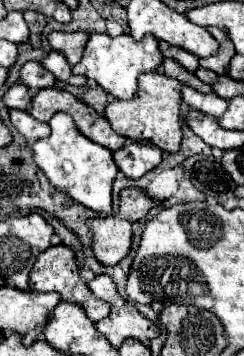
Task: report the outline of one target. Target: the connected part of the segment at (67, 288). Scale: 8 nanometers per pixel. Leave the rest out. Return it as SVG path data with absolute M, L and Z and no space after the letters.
M58 244L58 246L50 246L48 250L44 250L34 266L32 266L32 272L30 272L30 288L34 292L58 292L60 298L64 302L72 302L72 304L78 304L84 308L86 316L92 320L92 322L100 322L102 318L108 316L110 308L108 304L104 304L102 300L98 300L96 296L92 296L90 288L86 286L86 282L78 276L78 264L76 264L76 258L74 258L74 252L64 246L64 244Z

